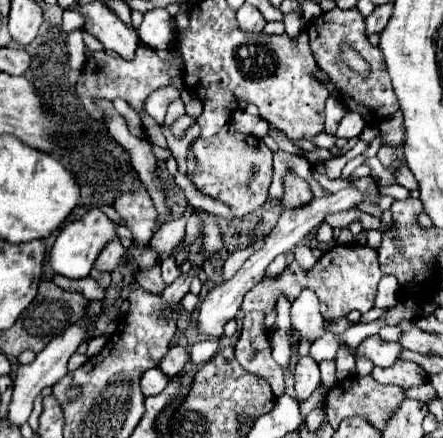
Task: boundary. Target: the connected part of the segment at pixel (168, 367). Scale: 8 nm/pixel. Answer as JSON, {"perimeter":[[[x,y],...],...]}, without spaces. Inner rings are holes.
{"perimeter":[[[170,347],[168,355],[162,359],[160,363],[160,369],[168,375],[168,377],[174,377],[176,373],[180,373],[184,369],[184,347]]]}

